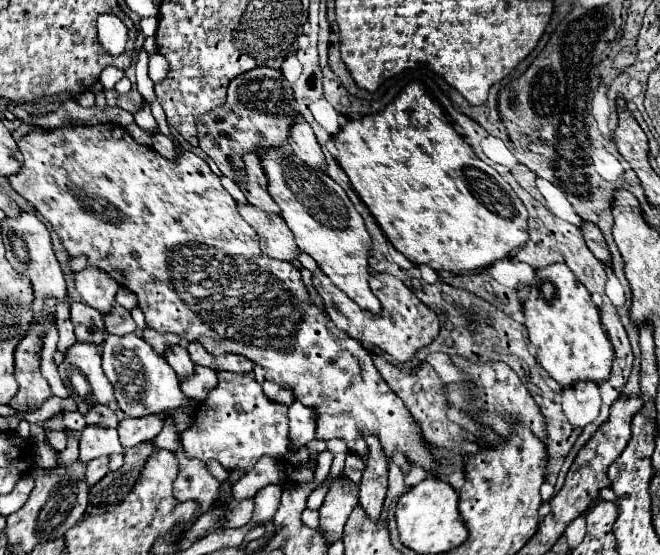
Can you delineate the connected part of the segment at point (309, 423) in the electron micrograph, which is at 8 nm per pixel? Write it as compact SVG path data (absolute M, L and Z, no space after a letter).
M292 402L288 410L288 420L290 420L290 444L294 448L304 446L314 438L314 420L316 420L314 408Z

